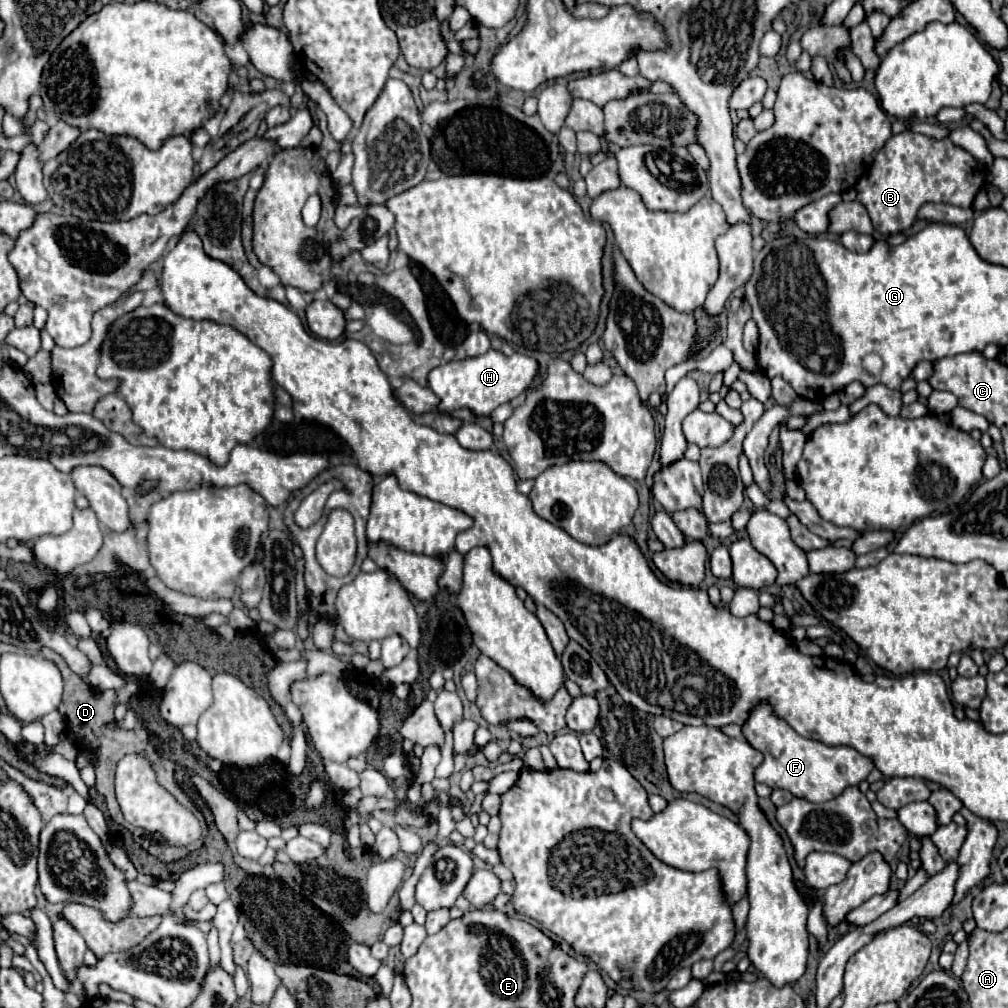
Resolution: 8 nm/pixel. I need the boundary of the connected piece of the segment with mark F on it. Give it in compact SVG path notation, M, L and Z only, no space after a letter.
M759 702L747 722L743 724L745 740L759 750L765 760L755 770L755 782L763 782L771 788L789 790L797 798L805 798L809 802L825 802L837 798L845 788L857 786L867 778L867 774L875 768L873 760L859 754L849 746L823 746L821 742L803 738L797 734L783 718L773 712L769 702Z

